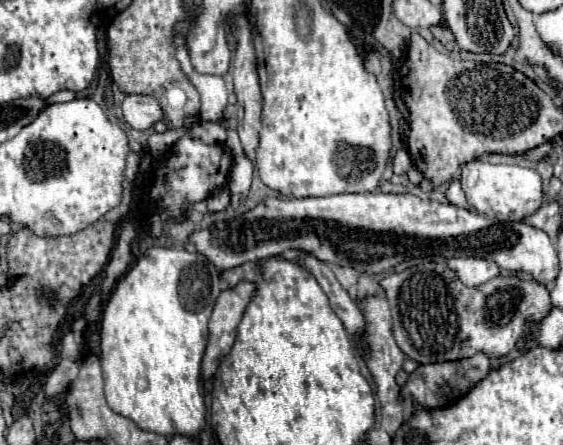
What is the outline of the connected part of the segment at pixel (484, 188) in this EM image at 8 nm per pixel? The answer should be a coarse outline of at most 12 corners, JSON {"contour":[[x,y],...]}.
{"contour":[[514,163],[462,167],[470,205],[520,221],[542,205],[542,179]]}

